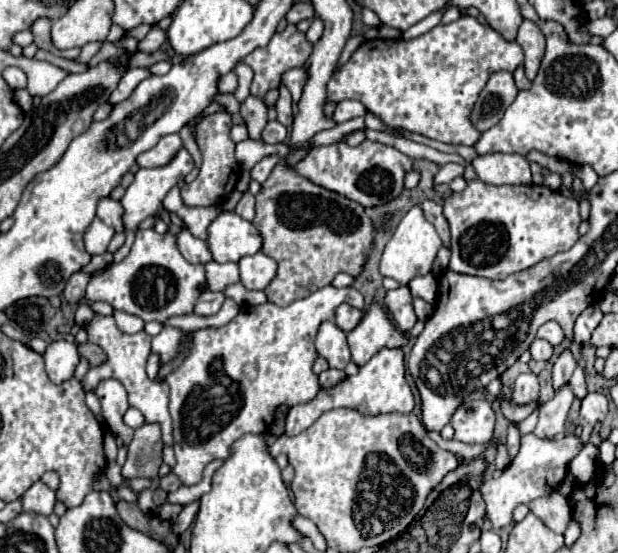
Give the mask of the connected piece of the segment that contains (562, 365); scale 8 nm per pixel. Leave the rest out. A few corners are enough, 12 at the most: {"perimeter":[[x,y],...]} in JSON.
{"perimeter":[[563,351],[553,365],[553,389],[569,383],[577,363]]}

